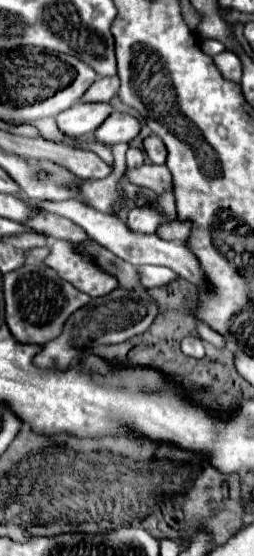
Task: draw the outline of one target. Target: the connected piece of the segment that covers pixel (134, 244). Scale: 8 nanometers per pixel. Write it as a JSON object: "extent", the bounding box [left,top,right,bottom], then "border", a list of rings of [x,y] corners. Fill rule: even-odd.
{"extent":[34,199,200,285],"border":[[[68,199],[68,201],[36,201],[34,203],[36,207],[40,207],[44,213],[52,213],[52,215],[60,215],[60,217],[66,217],[70,221],[74,221],[76,225],[80,225],[88,237],[96,243],[100,243],[104,249],[112,251],[116,257],[128,261],[130,265],[134,267],[140,267],[140,265],[162,265],[162,267],[168,267],[172,269],[176,275],[188,279],[190,283],[198,285],[200,281],[200,263],[196,263],[194,255],[182,245],[182,243],[176,243],[176,241],[164,241],[160,239],[158,235],[146,235],[146,233],[138,233],[138,231],[130,231],[128,229],[128,223],[120,221],[118,217],[114,215],[108,215],[108,213],[102,213],[102,211],[96,211],[92,207],[88,207],[82,199]]]}

